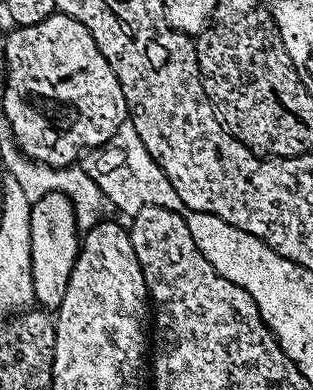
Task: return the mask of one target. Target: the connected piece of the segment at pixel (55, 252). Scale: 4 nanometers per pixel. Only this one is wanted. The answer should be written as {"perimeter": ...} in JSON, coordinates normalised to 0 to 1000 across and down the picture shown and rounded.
{"perimeter":[[[153,495],[102,518],[93,538],[93,664],[105,767],[128,790],[179,797],[201,777],[249,636],[252,590],[227,515],[198,495]]]}

